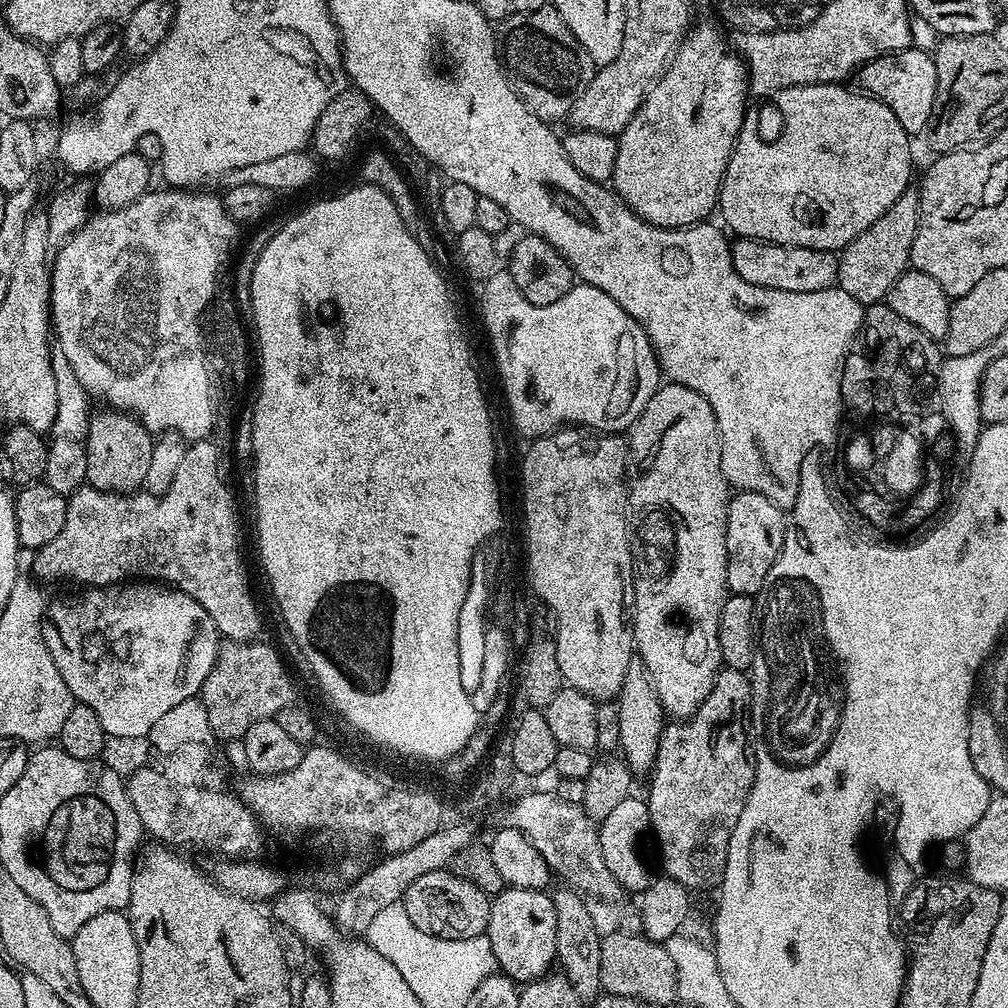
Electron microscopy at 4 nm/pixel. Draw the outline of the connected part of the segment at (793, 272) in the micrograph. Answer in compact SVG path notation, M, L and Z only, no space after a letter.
M747 238L733 239L730 247L734 270L738 270L738 274L746 278L746 282L754 282L754 286L766 286L770 290L813 292L814 290L826 290L836 284L837 253L802 246L768 244L764 240Z

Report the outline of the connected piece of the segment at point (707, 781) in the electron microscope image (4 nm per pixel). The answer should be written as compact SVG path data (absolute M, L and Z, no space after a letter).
M727 666L721 667L717 672L715 680L712 682L710 694L698 706L698 710L693 716L687 717L683 722L665 723L664 732L660 735L658 742L658 754L656 761L650 773L652 781L648 784L648 822L650 825L651 835L656 835L656 848L660 851L660 864L663 875L674 878L686 889L693 893L704 892L707 888L712 890L719 889L720 883L724 881L726 874L726 862L728 861L728 847L730 846L730 834L734 834L734 826L738 826L738 818L742 814L742 806L746 806L746 798L752 789L754 774L756 773L755 763L750 759L750 709L752 706L752 682L745 673L734 670Z

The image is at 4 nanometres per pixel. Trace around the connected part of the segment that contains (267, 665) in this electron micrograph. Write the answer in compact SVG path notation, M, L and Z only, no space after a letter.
M229 640L221 643L214 670L206 678L199 699L204 701L210 726L221 741L238 740L254 722L271 720L284 708L293 707L296 688L280 661L280 656L268 644Z

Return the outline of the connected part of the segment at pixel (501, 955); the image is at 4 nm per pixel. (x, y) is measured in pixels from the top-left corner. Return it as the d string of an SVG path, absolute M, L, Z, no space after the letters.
M505 887L503 892L500 892L491 897L492 905L490 906L490 922L488 923L488 931L486 933L490 946L494 950L494 958L496 959L496 967L503 975L508 976L511 980L517 982L527 982L530 980L539 980L541 976L549 971L548 968L557 963L556 959L556 931L558 930L558 918L554 910L554 902L551 895L547 891L538 888L509 888Z

